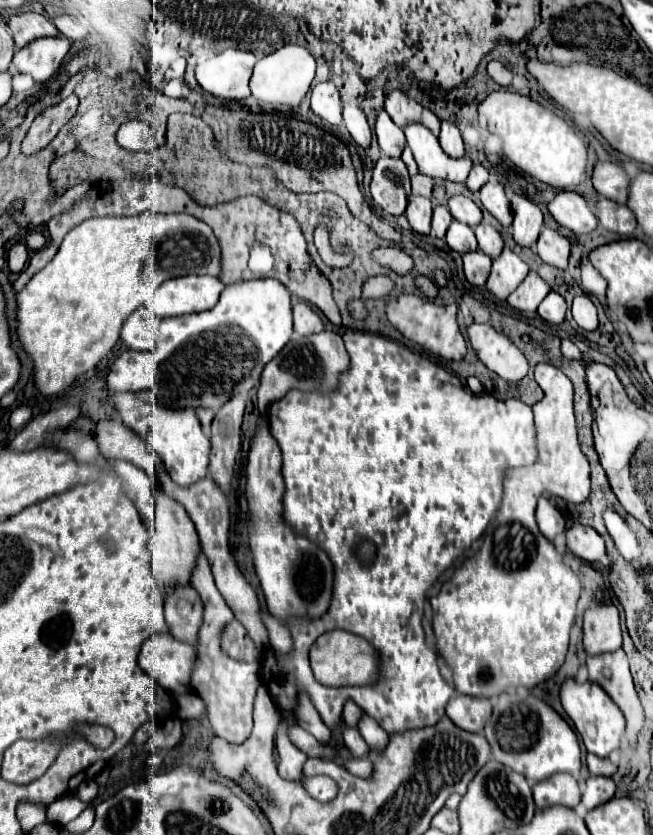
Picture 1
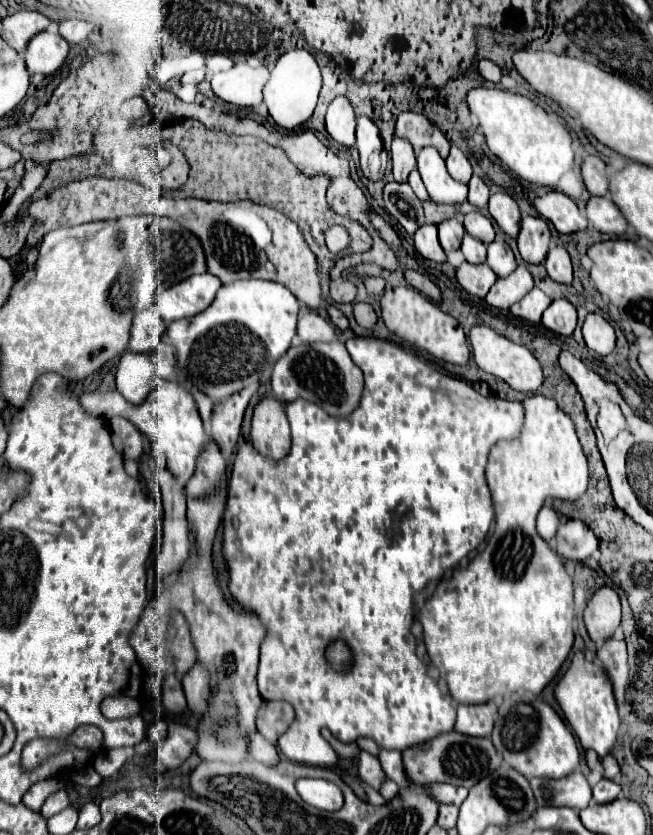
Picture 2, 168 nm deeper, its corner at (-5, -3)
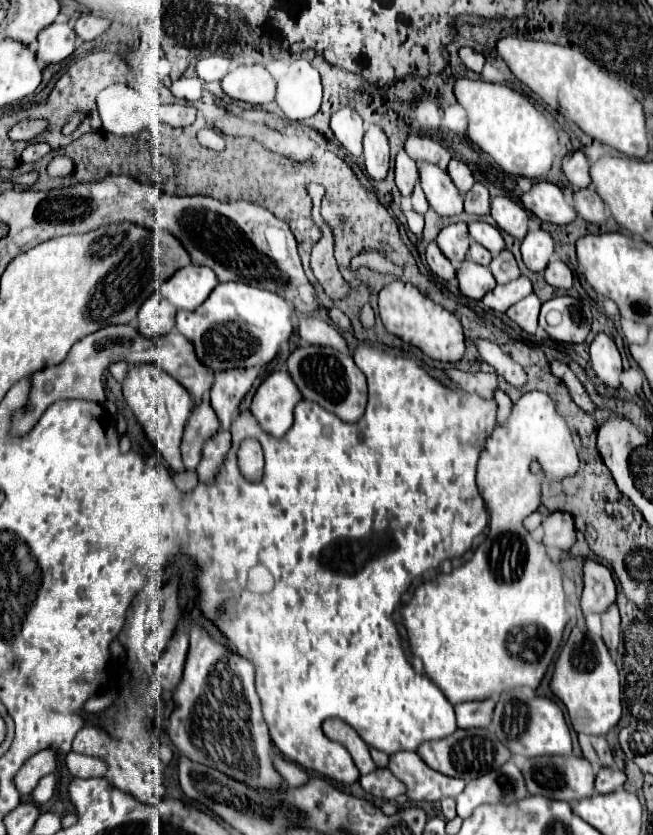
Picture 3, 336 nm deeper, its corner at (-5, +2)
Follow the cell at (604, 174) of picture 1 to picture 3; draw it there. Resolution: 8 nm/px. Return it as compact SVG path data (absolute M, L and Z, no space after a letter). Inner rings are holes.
M569 151L561 161L561 171L567 177L567 181L575 187L589 187L589 163L583 155L583 151Z

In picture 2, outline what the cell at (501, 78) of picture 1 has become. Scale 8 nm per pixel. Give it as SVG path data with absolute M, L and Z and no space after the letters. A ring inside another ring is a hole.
M479 60L479 72L481 72L481 76L485 78L485 80L489 80L489 82L499 82L501 80L501 68L495 64L495 62L491 62L491 60Z

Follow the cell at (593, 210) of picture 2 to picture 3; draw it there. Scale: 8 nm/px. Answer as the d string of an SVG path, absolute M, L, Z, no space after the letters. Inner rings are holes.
M593 187L577 189L573 193L573 207L589 223L605 221L605 203L595 195Z

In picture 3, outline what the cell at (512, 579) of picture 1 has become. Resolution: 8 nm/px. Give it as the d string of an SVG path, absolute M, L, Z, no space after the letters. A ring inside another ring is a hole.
M529 391L525 393L515 405L513 405L513 411L511 411L511 417L507 421L505 427L495 427L493 433L487 437L487 443L483 447L483 453L479 457L479 465L477 465L477 487L479 487L479 493L489 509L489 515L491 515L491 521L489 521L489 535L487 539L477 547L477 551L473 553L473 559L467 561L463 567L451 571L449 575L443 575L439 573L433 581L427 581L423 585L419 585L415 589L415 595L413 599L403 605L401 609L401 617L403 617L403 625L407 629L407 635L409 635L409 647L411 647L411 653L415 657L419 657L423 661L423 669L425 669L425 675L443 691L443 695L451 701L451 705L457 705L457 703L465 703L465 701L471 701L471 699L487 699L487 697L493 697L493 695L499 695L503 689L507 687L531 687L531 689L537 689L537 685L541 683L549 663L553 661L553 655L561 643L561 637L563 637L563 629L569 621L569 615L565 611L565 593L563 593L563 585L561 585L561 567L557 563L553 563L549 559L549 555L545 553L545 547L535 541L529 531L523 527L523 519L533 513L537 507L539 507L539 487L541 487L541 479L535 477L531 471L529 471L529 465L531 461L539 461L541 467L545 469L545 475L553 481L559 481L563 479L565 475L575 475L577 467L579 467L579 455L577 455L577 449L573 445L573 439L571 439L571 433L567 429L567 423L559 417L559 413L555 411L555 405L551 403L551 399L547 399L547 395L543 395L541 391Z

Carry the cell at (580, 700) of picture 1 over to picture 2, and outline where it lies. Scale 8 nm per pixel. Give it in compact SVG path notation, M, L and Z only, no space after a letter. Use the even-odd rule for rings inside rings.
M577 652L571 662L571 668L565 672L565 676L555 686L555 698L561 710L565 712L565 718L569 720L571 728L579 736L583 748L595 750L601 758L605 758L617 742L621 720L619 720L611 682L607 680L607 674L603 672L603 668L595 664L593 658L589 658L587 654Z

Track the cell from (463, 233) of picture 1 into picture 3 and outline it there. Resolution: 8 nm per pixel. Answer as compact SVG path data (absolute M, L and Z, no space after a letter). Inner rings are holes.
M473 241L471 249L469 249L469 259L475 261L475 263L479 263L479 265L489 265L491 259L493 259L493 255L483 245L479 245L479 243Z

